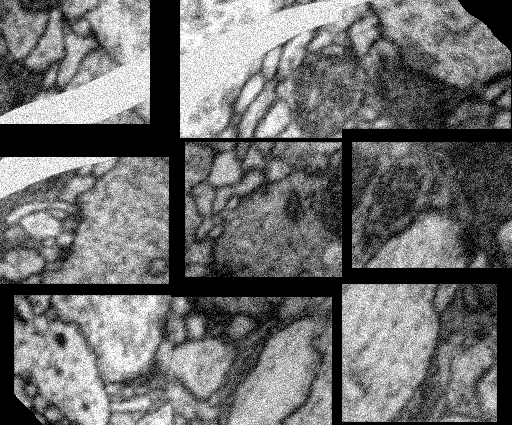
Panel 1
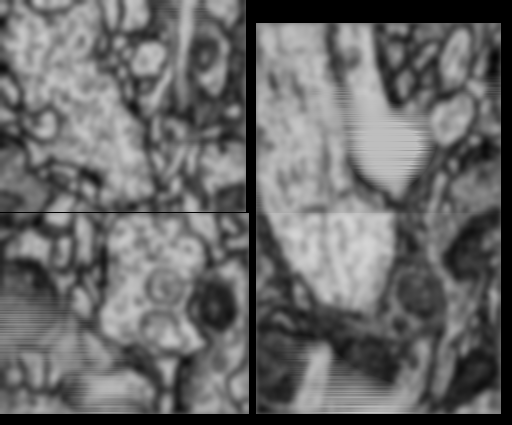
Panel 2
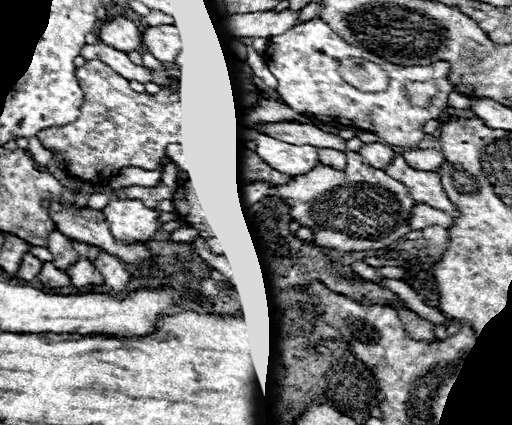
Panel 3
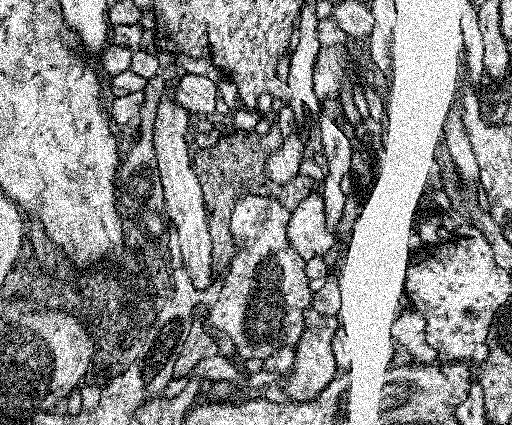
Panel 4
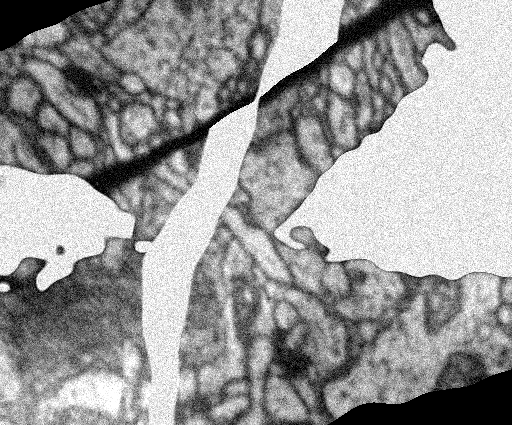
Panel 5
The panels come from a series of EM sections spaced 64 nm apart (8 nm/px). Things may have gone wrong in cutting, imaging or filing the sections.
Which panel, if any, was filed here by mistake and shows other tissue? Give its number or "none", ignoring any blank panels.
none

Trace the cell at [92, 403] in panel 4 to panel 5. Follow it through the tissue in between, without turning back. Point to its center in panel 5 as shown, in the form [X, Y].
[184, 379]

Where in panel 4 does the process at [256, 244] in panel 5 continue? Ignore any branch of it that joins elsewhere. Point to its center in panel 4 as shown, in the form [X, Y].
[184, 204]

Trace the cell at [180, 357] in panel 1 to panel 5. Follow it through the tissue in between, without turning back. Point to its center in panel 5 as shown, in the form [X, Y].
[137, 121]

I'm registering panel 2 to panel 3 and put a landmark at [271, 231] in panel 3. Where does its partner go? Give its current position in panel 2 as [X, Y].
[478, 231]

